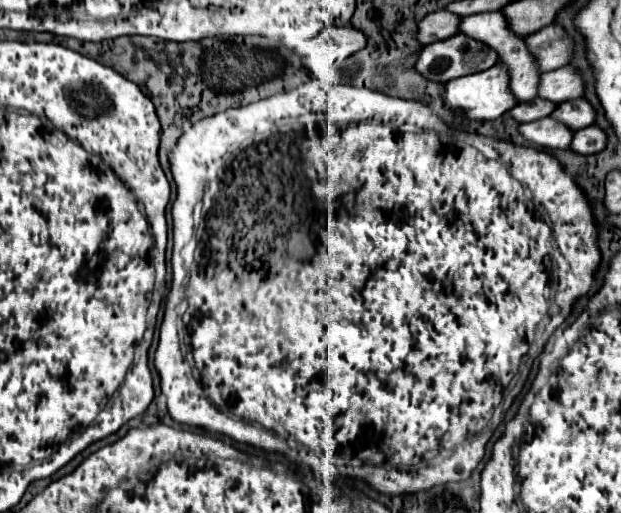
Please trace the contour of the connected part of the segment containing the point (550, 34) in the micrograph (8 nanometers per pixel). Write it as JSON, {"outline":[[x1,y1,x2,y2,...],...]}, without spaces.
{"outline":[[549,25,527,37,541,71,553,71,569,65,575,55,575,43,561,25]]}

